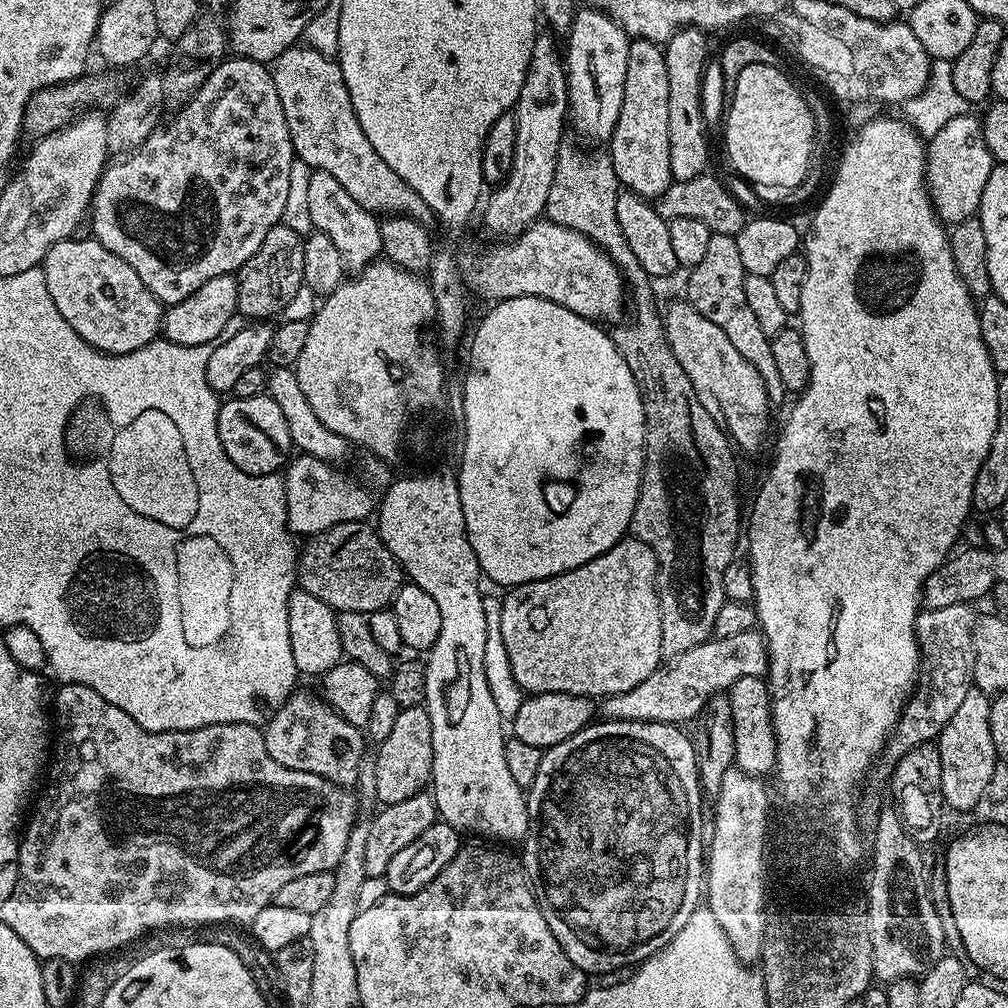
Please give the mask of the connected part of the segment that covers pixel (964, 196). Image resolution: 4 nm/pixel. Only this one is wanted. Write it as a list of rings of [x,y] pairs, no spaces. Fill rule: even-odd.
[[[967,114],[946,123],[926,144],[926,179],[932,208],[945,225],[951,226],[980,211],[982,190],[990,178],[993,158],[980,129],[981,117]]]

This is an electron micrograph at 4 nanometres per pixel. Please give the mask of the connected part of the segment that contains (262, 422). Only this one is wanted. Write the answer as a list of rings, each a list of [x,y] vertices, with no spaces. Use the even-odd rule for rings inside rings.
[[[267,394],[254,398],[225,399],[218,413],[218,438],[222,442],[222,450],[226,450],[226,458],[230,458],[238,470],[255,476],[279,473],[294,452],[290,426],[286,426],[286,418],[278,402]]]

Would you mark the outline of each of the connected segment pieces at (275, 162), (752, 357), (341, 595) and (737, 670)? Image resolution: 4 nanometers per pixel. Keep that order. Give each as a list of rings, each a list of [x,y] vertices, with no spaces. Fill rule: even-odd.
[[[245,56],[225,58],[221,61],[202,86],[190,98],[188,104],[175,113],[176,116],[168,125],[156,127],[142,146],[134,152],[129,152],[123,158],[116,158],[105,167],[96,183],[96,192],[92,195],[90,205],[90,221],[92,235],[110,254],[118,254],[138,278],[160,300],[161,305],[167,306],[182,302],[182,298],[190,298],[190,294],[197,292],[210,278],[218,278],[235,273],[262,246],[262,238],[270,234],[275,224],[281,223],[286,206],[286,193],[290,190],[290,166],[294,159],[290,130],[286,126],[286,114],[282,114],[282,102],[278,102],[278,90],[274,90],[274,78],[268,64],[259,64],[257,60],[248,60]]]
[[[712,233],[710,243],[706,249],[706,255],[702,257],[702,262],[694,266],[687,273],[688,276],[688,296],[687,303],[702,314],[702,318],[710,318],[726,338],[734,345],[734,350],[758,370],[762,382],[768,391],[769,401],[773,405],[780,404],[786,397],[786,389],[782,378],[778,375],[778,362],[774,362],[774,350],[769,336],[762,334],[762,326],[758,326],[754,314],[750,311],[750,305],[746,303],[746,273],[742,266],[742,257],[738,254],[738,242],[735,236]]]
[[[363,520],[342,522],[303,541],[296,561],[299,591],[314,594],[336,612],[378,612],[387,609],[402,583],[400,563],[382,542],[379,531]]]
[[[759,631],[734,634],[730,638],[710,638],[694,650],[686,650],[686,654],[678,654],[665,659],[659,668],[646,678],[646,682],[638,682],[634,690],[626,690],[620,696],[607,697],[599,705],[598,712],[605,720],[629,720],[630,722],[658,722],[659,724],[683,725],[683,720],[695,721],[700,711],[706,706],[711,696],[719,696],[727,693],[738,682],[738,678],[750,678],[751,676],[763,677],[768,670],[768,646],[764,643],[764,637]]]

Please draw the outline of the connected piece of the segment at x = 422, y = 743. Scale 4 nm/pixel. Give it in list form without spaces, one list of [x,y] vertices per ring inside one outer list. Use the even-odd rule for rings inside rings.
[[[423,706],[402,708],[398,714],[398,719],[394,721],[394,730],[390,730],[390,734],[375,751],[375,799],[380,800],[381,805],[406,802],[406,798],[425,791],[432,779],[432,759],[434,758],[428,709]]]

